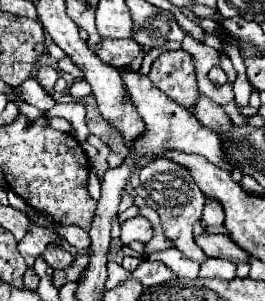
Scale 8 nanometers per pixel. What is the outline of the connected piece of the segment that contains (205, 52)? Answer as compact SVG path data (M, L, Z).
M186 35L180 45L182 45L182 49L184 49L186 53L194 55L192 59L194 59L194 67L196 67L196 77L198 77L198 79L206 77L208 71L220 63L218 51L214 51L212 47L204 45L204 43L196 41L196 39L192 39L190 35Z

